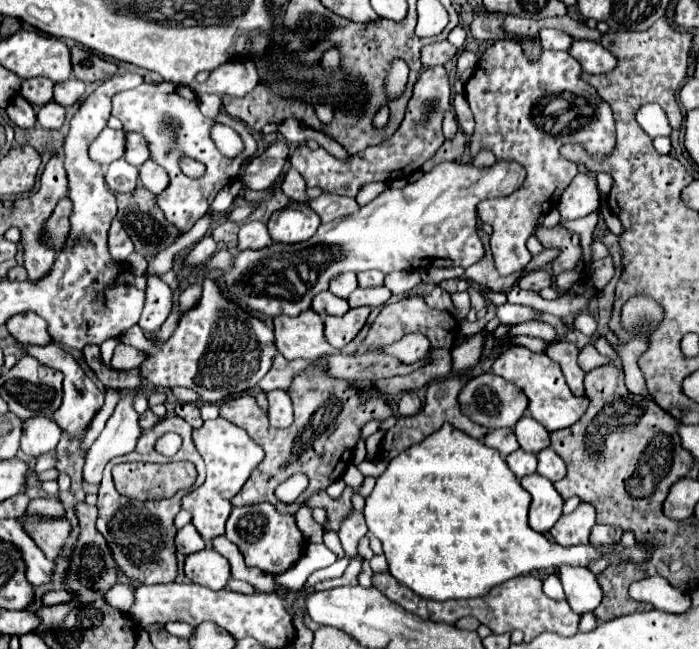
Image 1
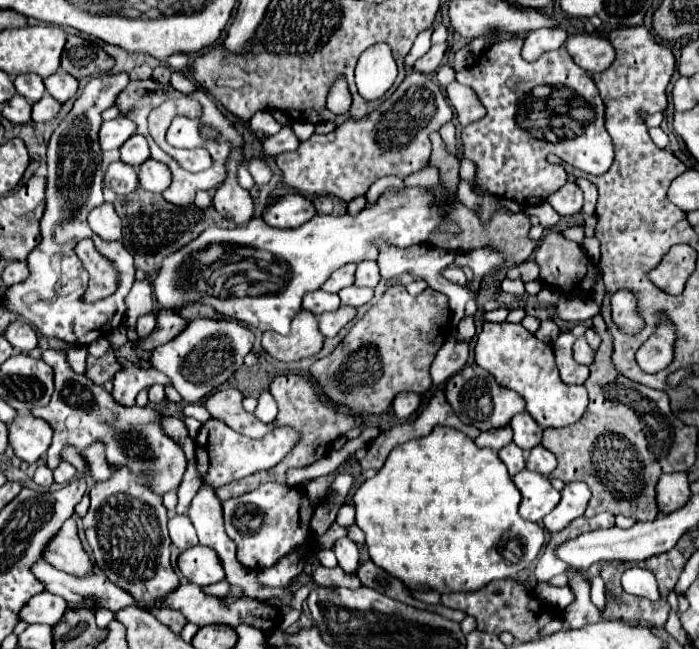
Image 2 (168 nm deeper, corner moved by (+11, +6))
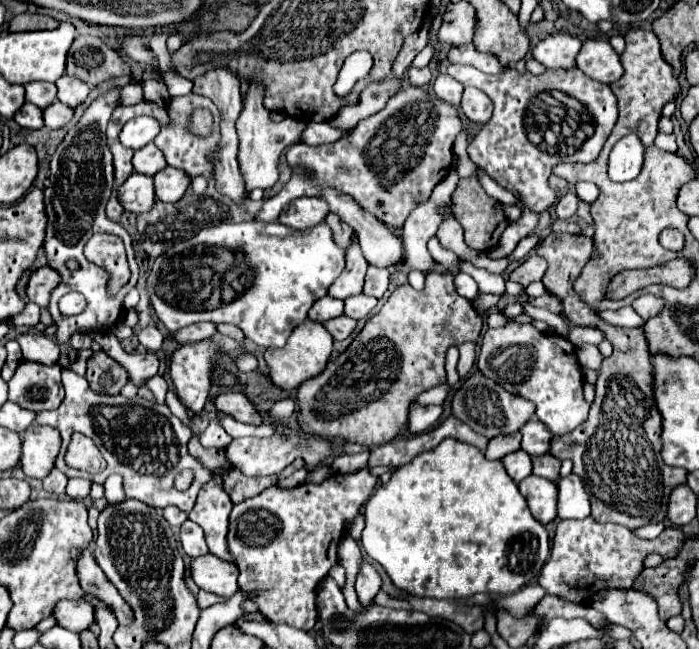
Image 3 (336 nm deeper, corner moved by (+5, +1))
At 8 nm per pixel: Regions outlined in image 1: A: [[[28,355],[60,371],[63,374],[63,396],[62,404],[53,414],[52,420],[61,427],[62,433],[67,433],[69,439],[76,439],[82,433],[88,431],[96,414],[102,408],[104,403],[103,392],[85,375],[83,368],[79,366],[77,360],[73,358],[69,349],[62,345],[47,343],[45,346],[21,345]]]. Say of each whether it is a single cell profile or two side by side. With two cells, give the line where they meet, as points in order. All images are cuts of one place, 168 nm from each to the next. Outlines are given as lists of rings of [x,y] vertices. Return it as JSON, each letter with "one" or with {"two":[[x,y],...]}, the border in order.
{"A":"one"}

